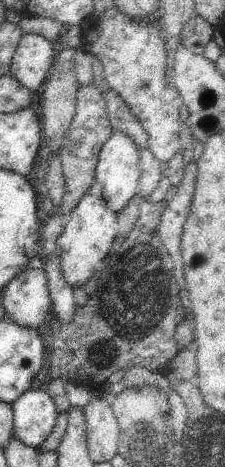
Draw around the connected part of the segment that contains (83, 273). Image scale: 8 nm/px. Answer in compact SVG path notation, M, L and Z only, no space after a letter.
M96 189L89 191L68 216L68 223L58 236L57 251L65 282L74 289L89 282L91 274L101 270L101 260L107 256L118 231L117 212L112 211Z

